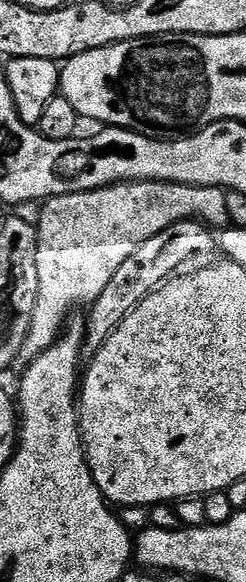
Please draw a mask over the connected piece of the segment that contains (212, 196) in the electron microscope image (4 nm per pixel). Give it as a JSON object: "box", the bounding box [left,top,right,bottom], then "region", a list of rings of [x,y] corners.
{"box":[20,180,230,362],"region":[[[128,180],[90,192],[52,196],[50,200],[44,201],[41,220],[36,225],[39,298],[35,302],[31,330],[23,342],[20,359],[28,362],[44,354],[61,337],[67,321],[74,315],[73,308],[80,304],[92,305],[99,294],[103,294],[107,282],[111,282],[115,270],[119,270],[119,266],[123,266],[123,262],[127,262],[127,258],[131,258],[131,254],[135,254],[143,242],[155,238],[155,234],[181,220],[204,222],[213,230],[230,227],[228,198],[226,189],[215,186],[162,186],[155,180]]]}

